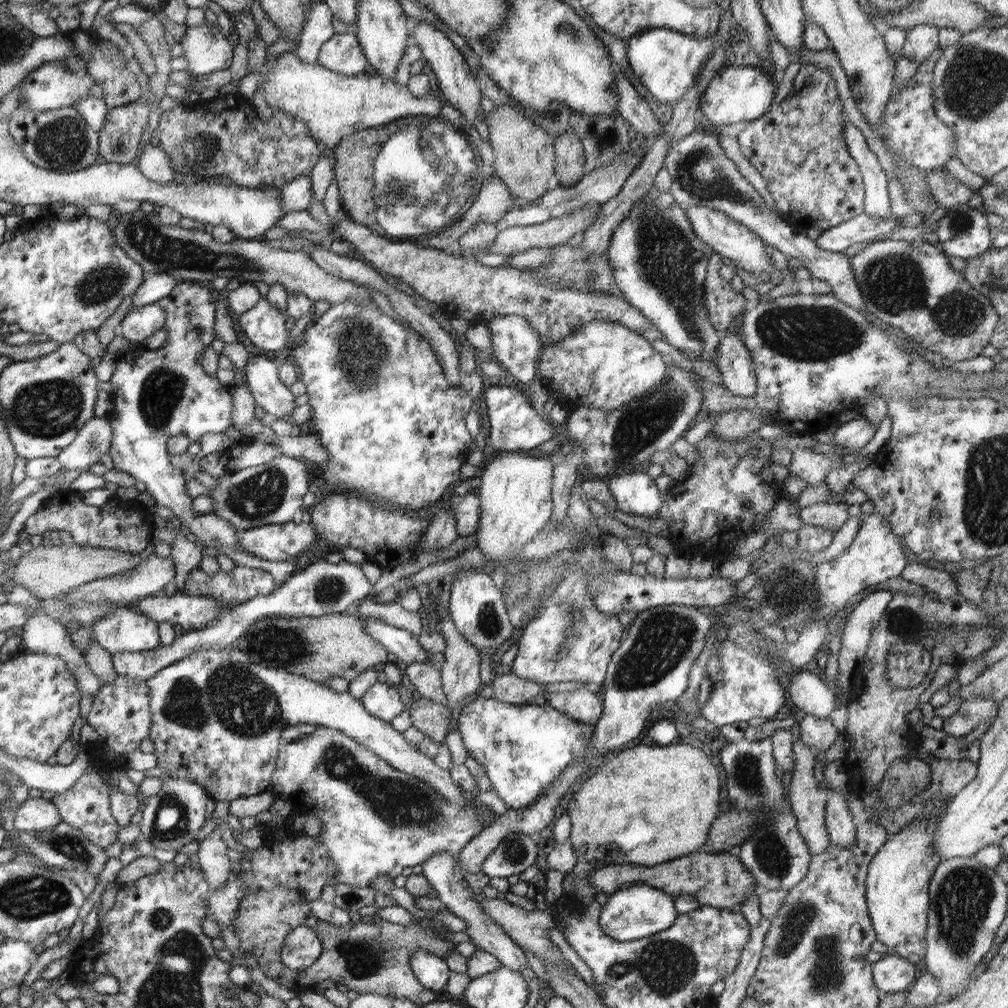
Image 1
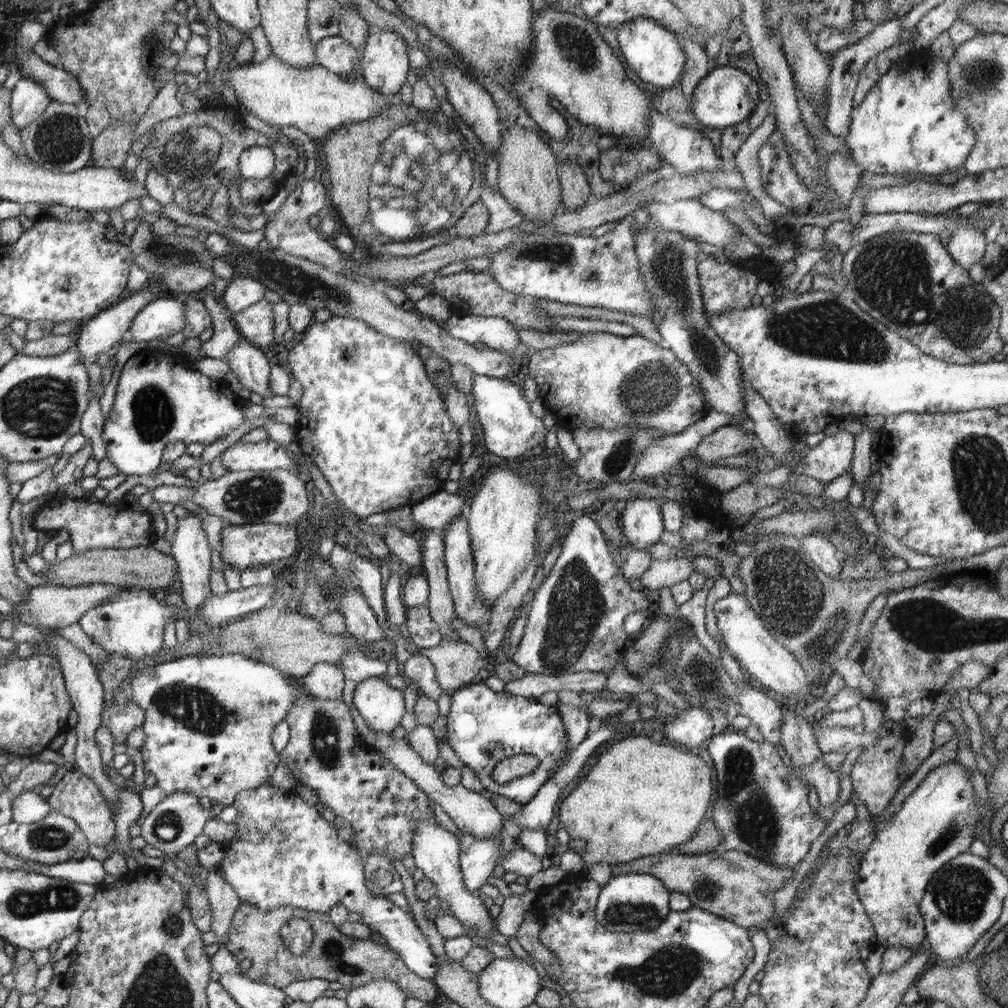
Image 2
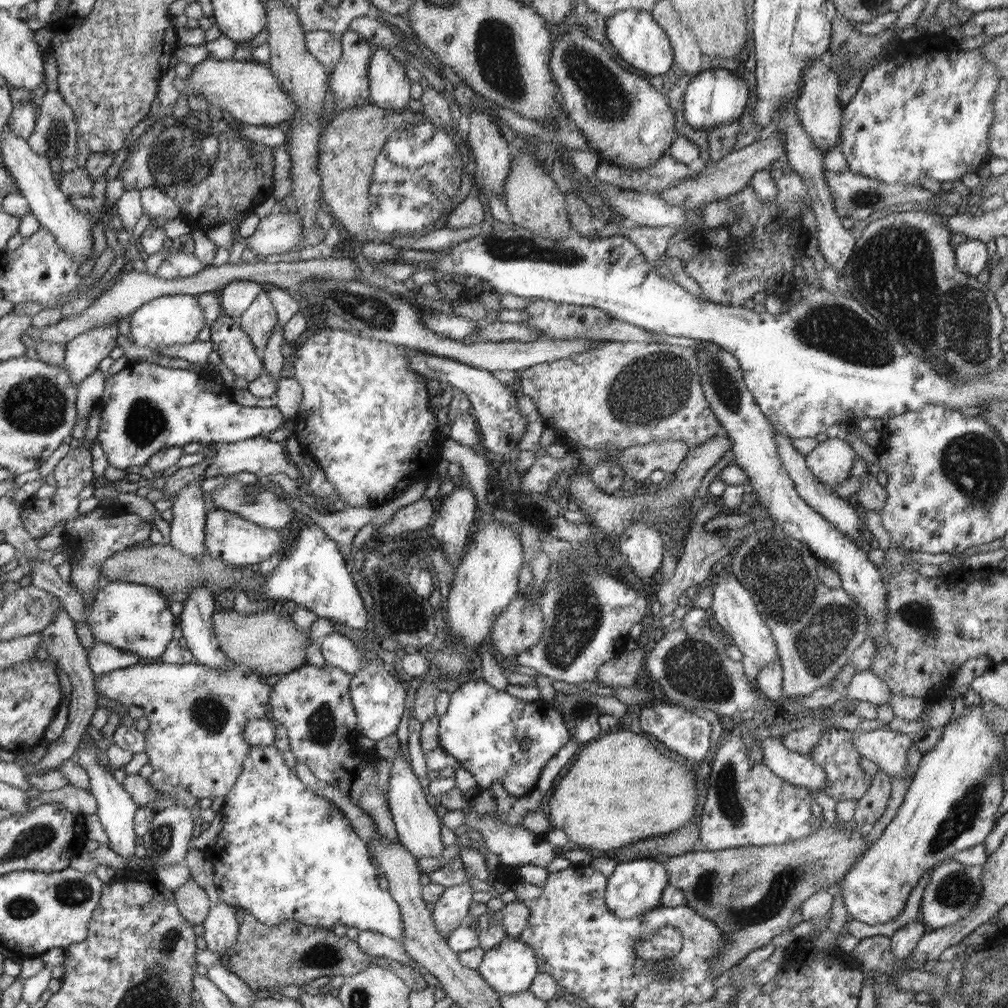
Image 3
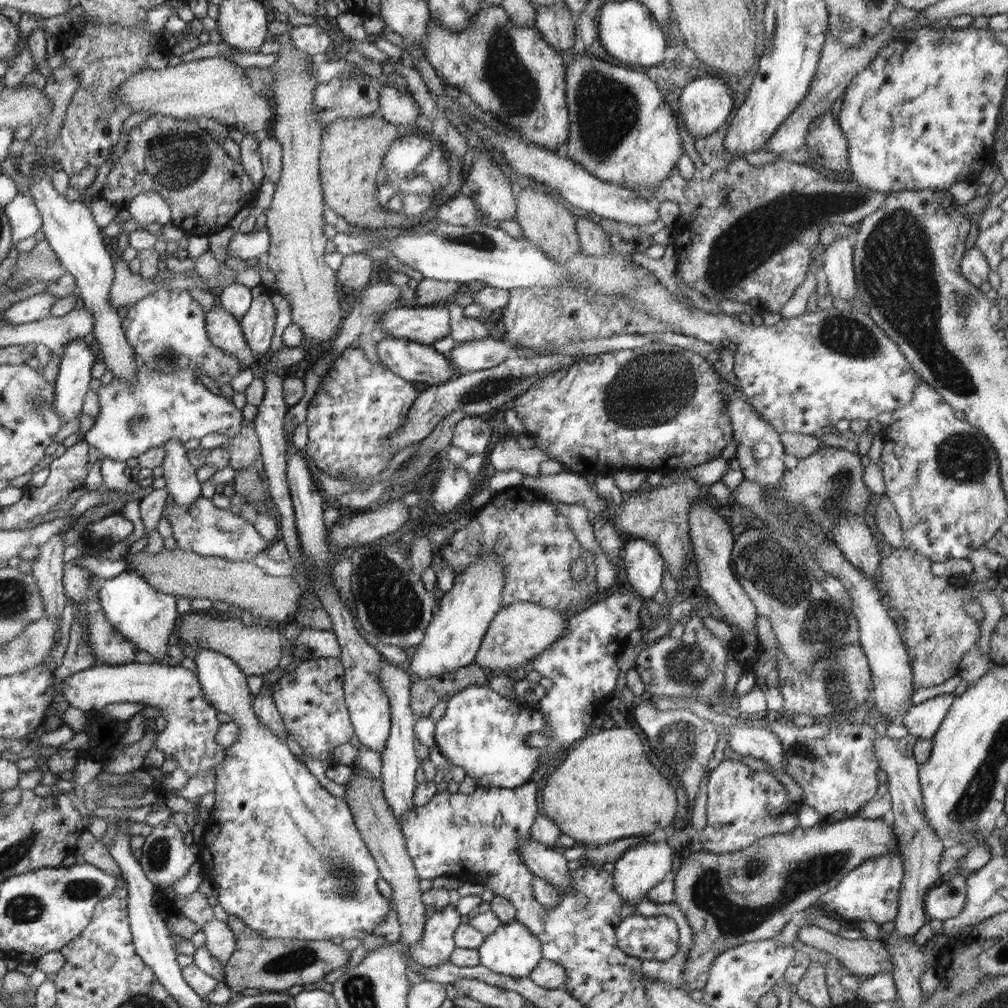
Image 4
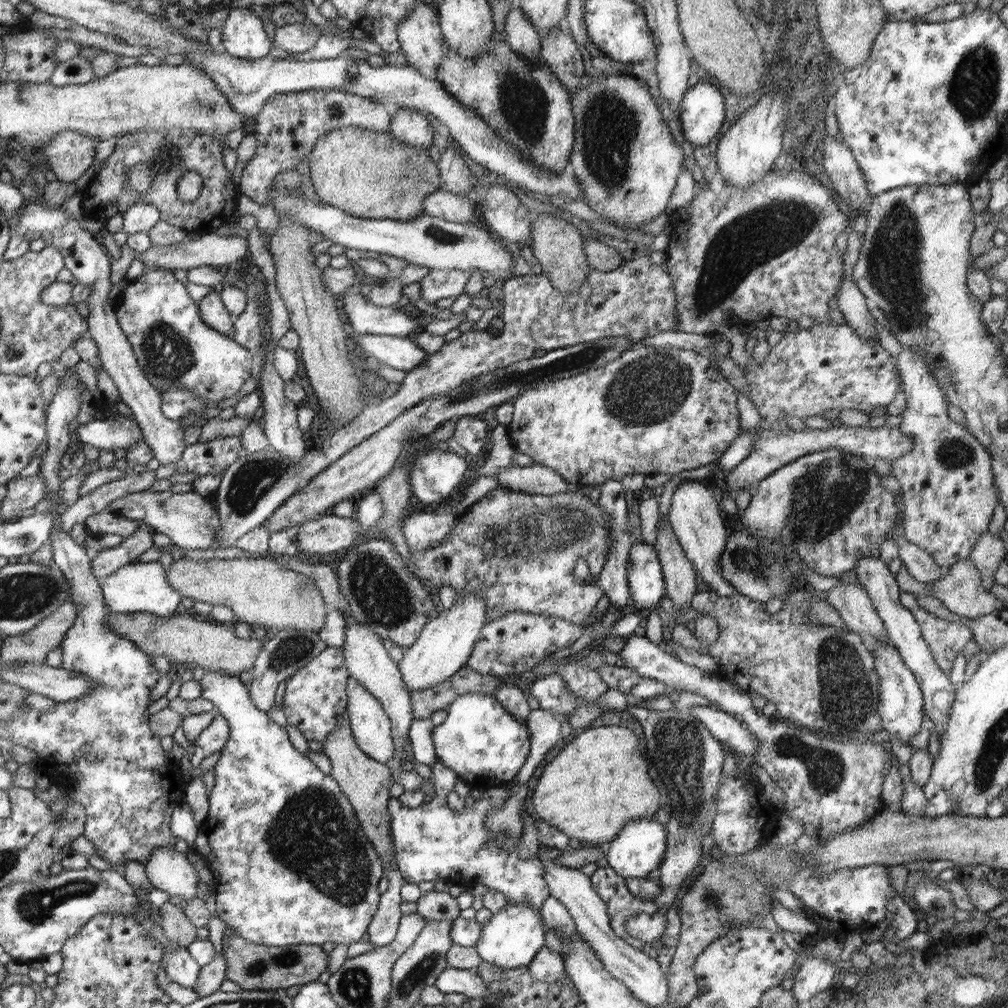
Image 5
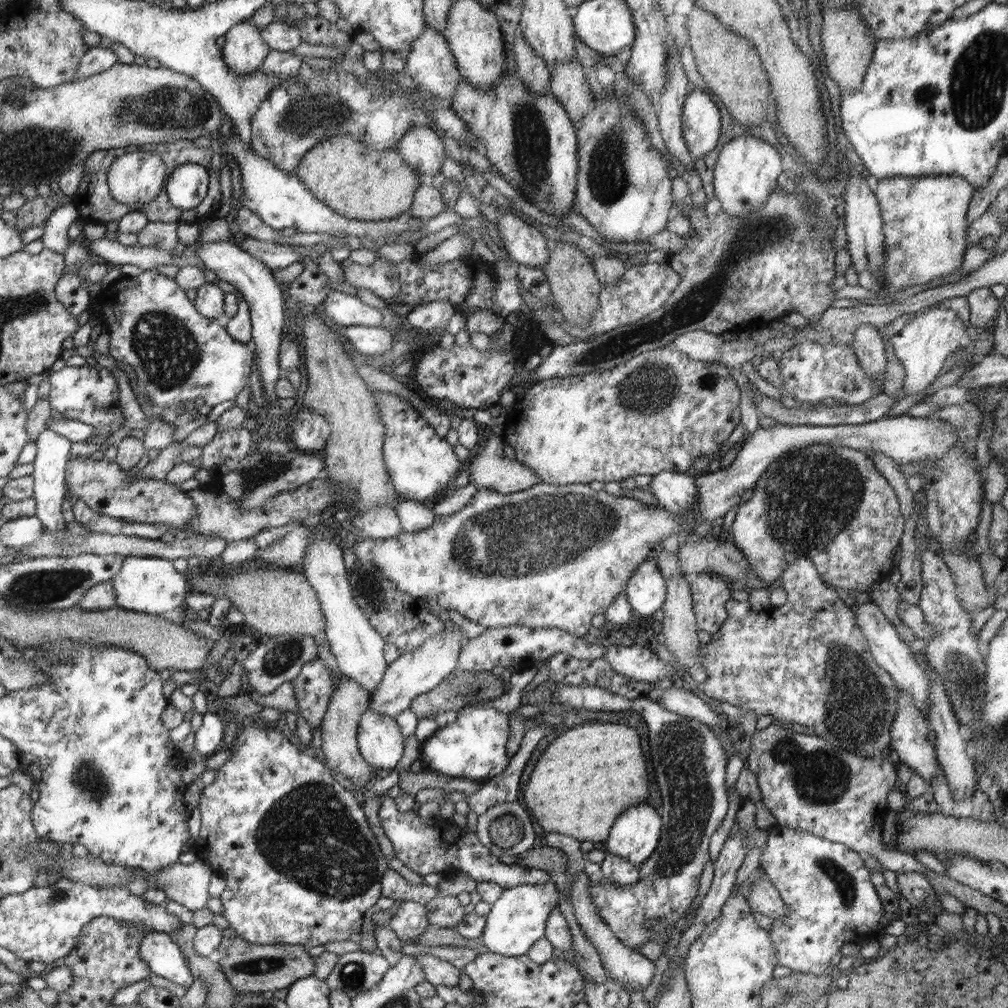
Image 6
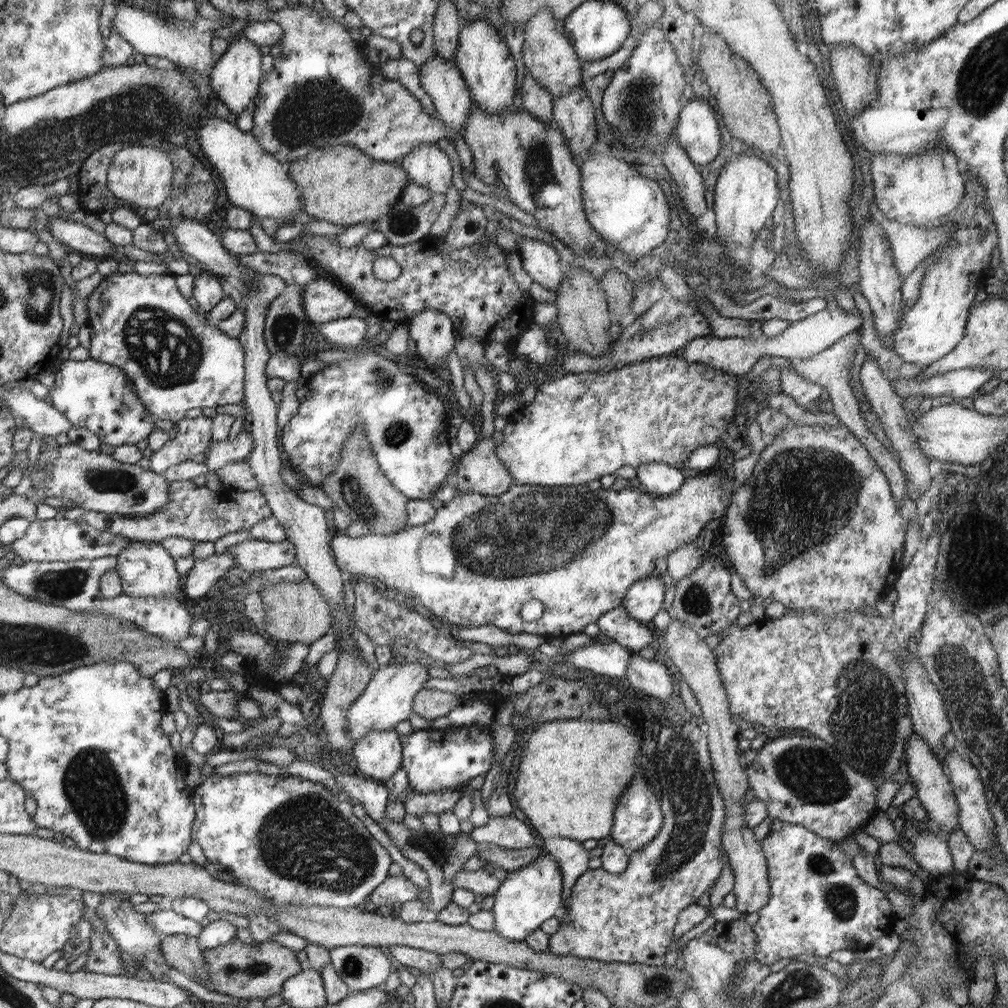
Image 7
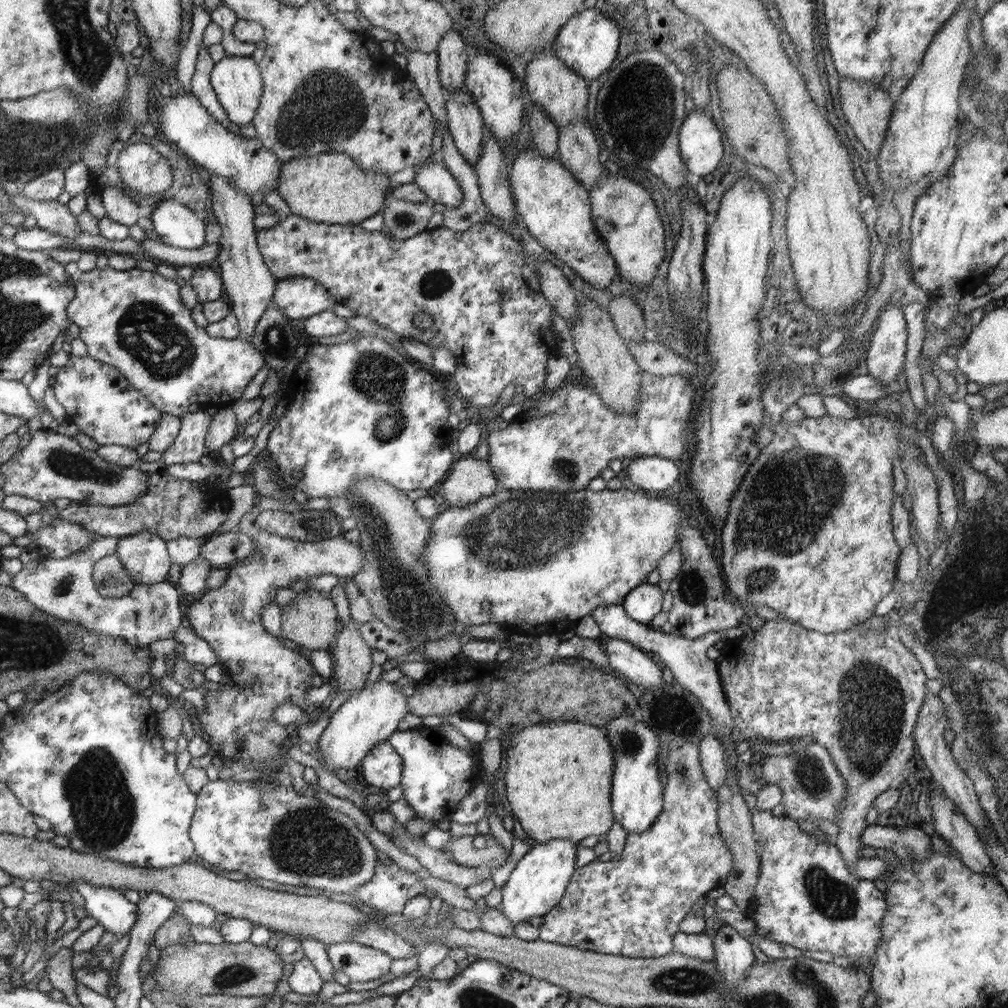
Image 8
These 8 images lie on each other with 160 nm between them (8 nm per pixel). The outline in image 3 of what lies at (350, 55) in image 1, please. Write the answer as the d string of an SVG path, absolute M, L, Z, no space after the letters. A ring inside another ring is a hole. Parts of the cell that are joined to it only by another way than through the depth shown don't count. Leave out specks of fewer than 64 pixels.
M308 31L305 34L306 47L310 54L318 59L328 70L340 63L342 46L340 35L328 31Z

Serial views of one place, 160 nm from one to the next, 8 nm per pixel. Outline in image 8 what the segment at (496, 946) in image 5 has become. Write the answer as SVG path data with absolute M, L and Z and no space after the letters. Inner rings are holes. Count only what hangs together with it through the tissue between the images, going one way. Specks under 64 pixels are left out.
M565 838L549 840L534 846L521 858L501 888L500 909L512 922L524 922L531 916L549 913L566 892L568 883L577 868L577 843Z

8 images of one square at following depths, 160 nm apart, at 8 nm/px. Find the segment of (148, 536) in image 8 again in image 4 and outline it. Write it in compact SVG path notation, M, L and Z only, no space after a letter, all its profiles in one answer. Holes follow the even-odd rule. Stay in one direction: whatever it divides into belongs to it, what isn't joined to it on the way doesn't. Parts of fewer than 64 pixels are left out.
M130 570L124 571L110 580L104 580L99 590L98 596L102 612L104 612L105 618L112 623L112 626L115 626L115 629L122 634L125 640L131 640L139 651L149 652L154 658L162 660L168 652L164 648L168 645L166 640L172 634L172 628L175 628L174 622L178 618L174 595L170 596L170 594L164 594L161 591L156 592L156 588L146 578Z

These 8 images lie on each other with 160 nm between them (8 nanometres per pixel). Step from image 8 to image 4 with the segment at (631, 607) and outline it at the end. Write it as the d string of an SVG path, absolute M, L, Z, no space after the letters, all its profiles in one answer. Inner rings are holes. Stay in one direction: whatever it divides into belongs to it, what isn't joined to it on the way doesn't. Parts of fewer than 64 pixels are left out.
M630 539L622 556L626 580L642 600L650 600L661 590L663 558L658 549L642 539Z

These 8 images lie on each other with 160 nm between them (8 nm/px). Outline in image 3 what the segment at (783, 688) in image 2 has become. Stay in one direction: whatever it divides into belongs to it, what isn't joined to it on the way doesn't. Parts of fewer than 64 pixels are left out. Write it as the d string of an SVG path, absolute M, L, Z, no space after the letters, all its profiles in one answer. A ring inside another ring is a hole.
M724 568L716 569L709 581L716 580L713 588L714 601L711 604L713 618L723 630L732 636L734 645L736 645L743 654L741 663L744 672L750 682L755 682L759 672L768 665L779 662L779 654L771 635L769 626L765 623L760 612L758 612L756 604L752 599L750 591L734 576L734 573L723 573Z

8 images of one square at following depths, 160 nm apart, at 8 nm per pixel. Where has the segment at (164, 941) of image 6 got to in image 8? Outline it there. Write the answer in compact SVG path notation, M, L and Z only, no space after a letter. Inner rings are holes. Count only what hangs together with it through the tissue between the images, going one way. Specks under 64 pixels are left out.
M85 880L74 881L71 886L84 898L84 912L96 918L106 931L117 939L130 934L128 931L137 921L138 908L119 889L96 886Z

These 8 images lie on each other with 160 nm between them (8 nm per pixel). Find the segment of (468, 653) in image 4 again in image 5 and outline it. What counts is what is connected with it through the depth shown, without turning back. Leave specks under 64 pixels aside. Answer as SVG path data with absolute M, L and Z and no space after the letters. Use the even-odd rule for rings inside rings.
M470 593L466 597L457 596L450 609L438 608L416 642L405 649L400 662L402 680L411 693L441 684L467 666L470 653L486 624L486 612L486 603L478 593Z

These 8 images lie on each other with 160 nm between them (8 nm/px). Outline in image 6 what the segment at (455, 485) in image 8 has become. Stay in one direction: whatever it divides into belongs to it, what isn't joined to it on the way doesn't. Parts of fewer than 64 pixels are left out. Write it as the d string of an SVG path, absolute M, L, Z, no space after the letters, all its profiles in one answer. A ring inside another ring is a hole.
M492 433L486 446L478 448L468 459L470 483L478 489L486 488L508 495L524 492L540 484L536 473L517 459L503 457L503 437Z

